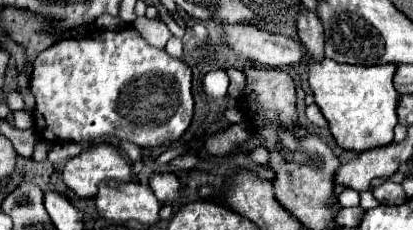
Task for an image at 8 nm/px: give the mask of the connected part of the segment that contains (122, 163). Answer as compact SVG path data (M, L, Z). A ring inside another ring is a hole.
M95 145L69 159L63 167L65 185L79 197L93 197L97 183L103 179L131 179L131 165L113 145Z

